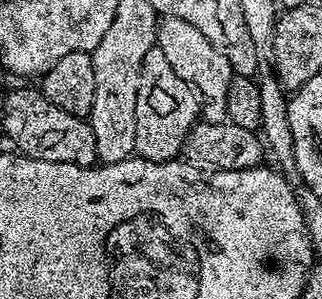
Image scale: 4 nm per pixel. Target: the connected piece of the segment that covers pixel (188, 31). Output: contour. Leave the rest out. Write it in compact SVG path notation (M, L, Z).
M164 18L156 32L156 45L162 48L170 68L186 80L186 84L196 91L202 99L202 118L206 122L223 122L228 117L226 112L227 93L230 92L230 80L234 77L230 60L194 28L194 24L186 24L186 20Z

